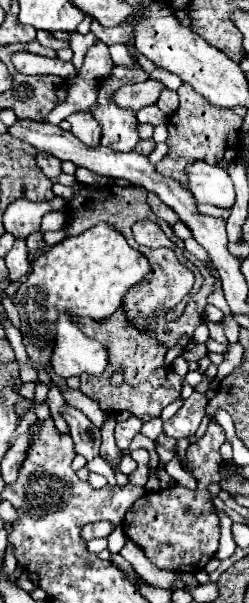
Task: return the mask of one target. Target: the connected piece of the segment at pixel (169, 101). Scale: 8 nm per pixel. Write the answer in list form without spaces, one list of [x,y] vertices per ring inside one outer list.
[[[164,88],[164,92],[160,94],[156,106],[160,110],[164,110],[166,116],[172,116],[176,112],[176,108],[178,108],[178,94],[174,90],[170,90],[170,88]]]

